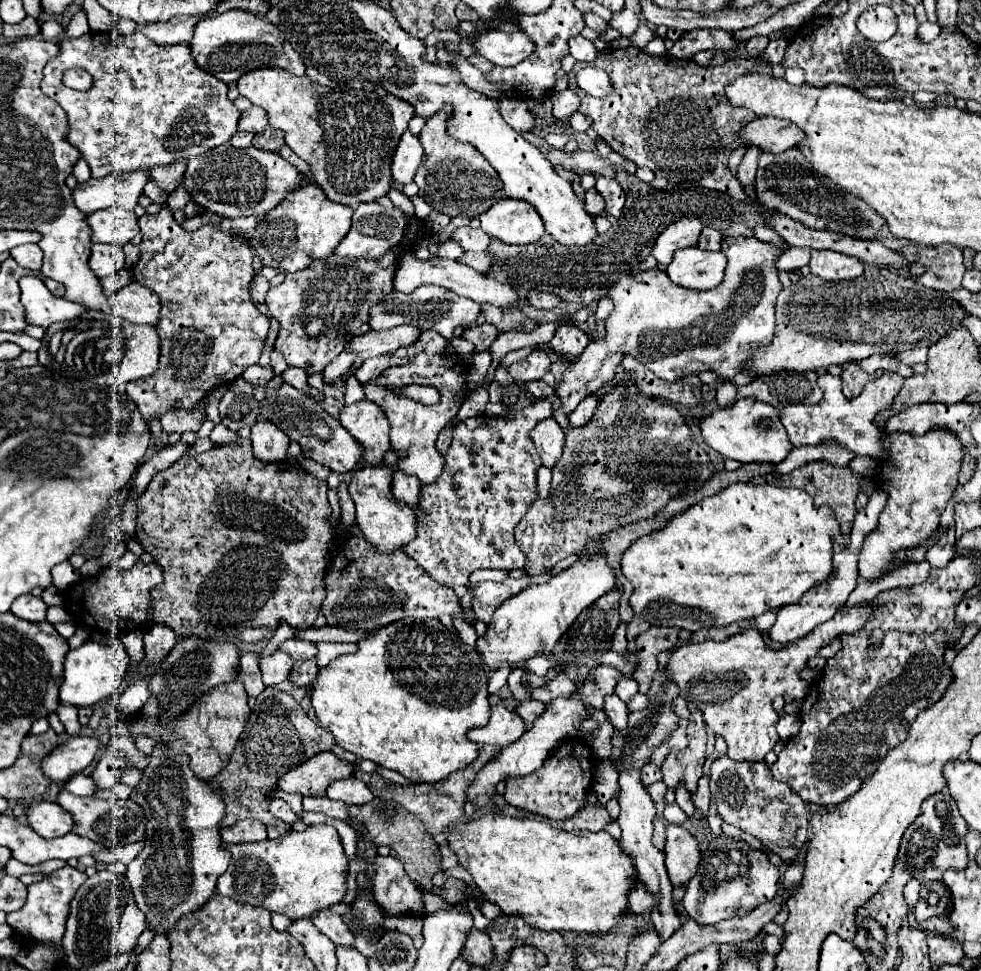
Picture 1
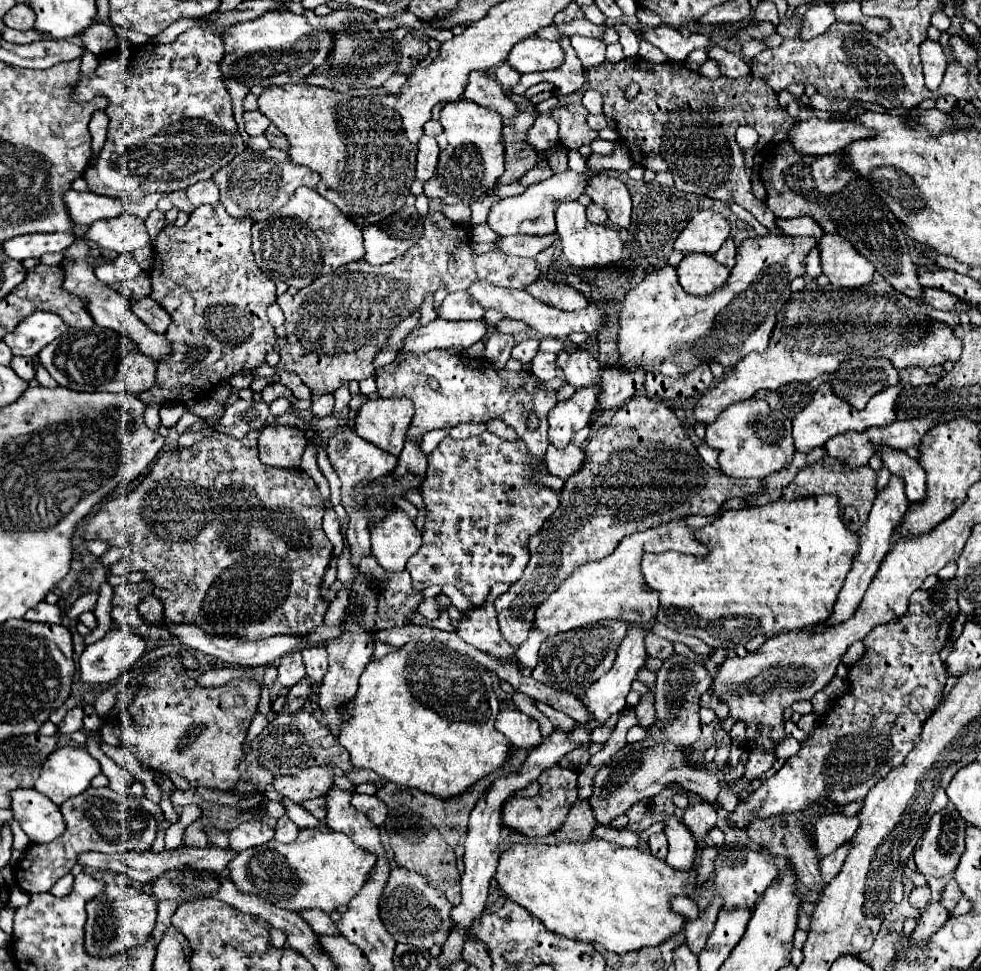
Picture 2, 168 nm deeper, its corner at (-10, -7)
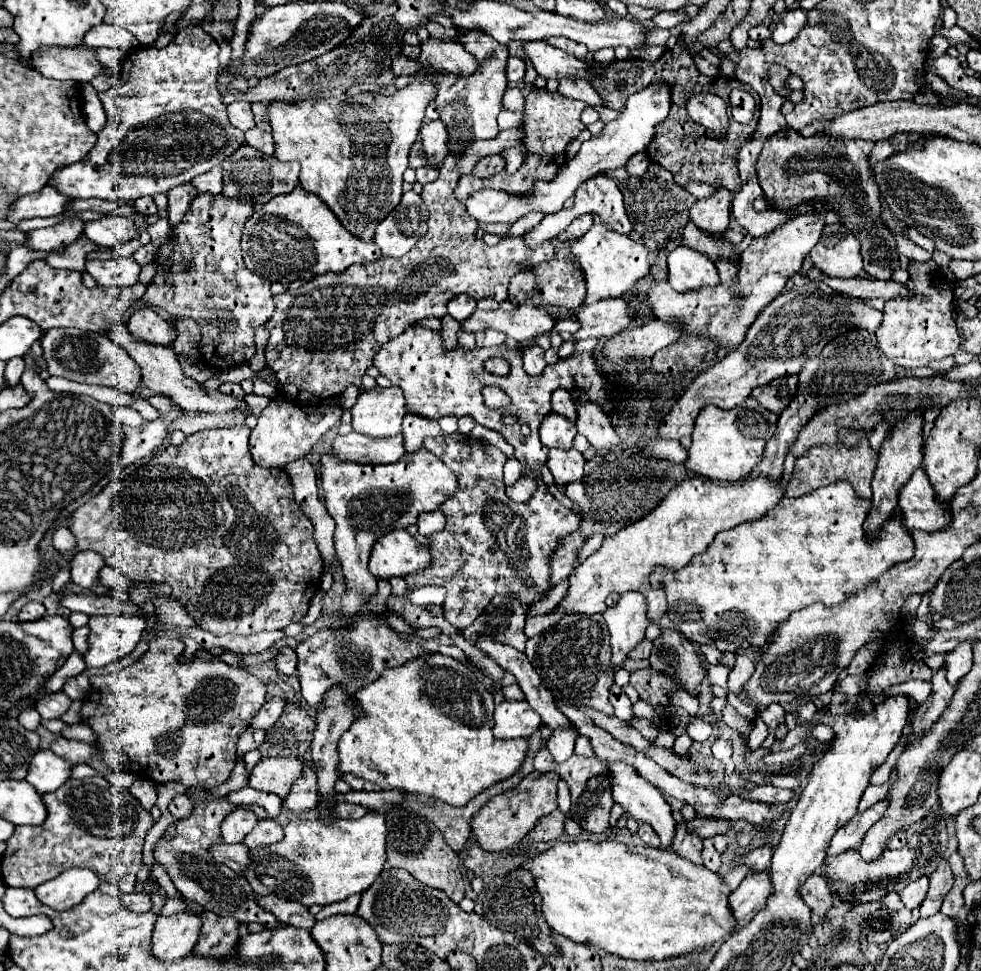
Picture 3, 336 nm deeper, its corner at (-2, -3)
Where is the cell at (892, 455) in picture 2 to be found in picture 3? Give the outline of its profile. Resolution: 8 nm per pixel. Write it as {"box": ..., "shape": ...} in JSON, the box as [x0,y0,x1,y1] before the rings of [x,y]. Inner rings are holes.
{"box":[898,469,952,533],"shape":[[[916,469],[910,481],[900,489],[898,499],[908,529],[936,533],[946,529],[952,521],[950,505],[946,501],[936,501],[936,491],[922,469]]]}

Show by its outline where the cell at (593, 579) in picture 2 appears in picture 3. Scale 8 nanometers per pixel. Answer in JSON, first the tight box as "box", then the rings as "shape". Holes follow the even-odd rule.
{"box":[540,475,786,627],"shape":[[[758,475],[758,477],[752,477],[748,481],[744,481],[742,485],[722,485],[722,483],[714,483],[714,481],[704,481],[700,477],[686,477],[682,479],[680,483],[676,483],[668,495],[656,505],[654,511],[650,511],[646,517],[642,517],[640,521],[624,527],[622,531],[618,531],[616,535],[612,537],[606,537],[606,541],[602,543],[602,547],[590,555],[580,567],[574,569],[574,575],[570,577],[570,589],[566,593],[566,597],[560,601],[558,609],[554,613],[548,613],[548,615],[542,615],[540,617],[540,623],[546,623],[546,627],[558,623],[564,615],[568,613],[586,613],[586,615],[594,615],[594,613],[604,613],[606,611],[606,597],[610,593],[626,593],[626,591],[640,591],[640,593],[646,593],[646,601],[648,601],[648,619],[650,621],[660,621],[662,615],[666,613],[668,609],[668,603],[666,603],[666,593],[662,587],[654,589],[650,585],[650,573],[654,567],[662,565],[670,571],[678,571],[682,569],[684,565],[690,563],[690,559],[698,553],[704,553],[708,549],[708,545],[712,543],[714,535],[720,533],[720,531],[726,531],[730,527],[736,527],[740,523],[746,523],[746,521],[754,521],[758,517],[764,517],[770,509],[774,509],[778,505],[778,501],[786,495],[786,489],[782,485],[782,479],[778,481],[772,481],[768,475]]]}

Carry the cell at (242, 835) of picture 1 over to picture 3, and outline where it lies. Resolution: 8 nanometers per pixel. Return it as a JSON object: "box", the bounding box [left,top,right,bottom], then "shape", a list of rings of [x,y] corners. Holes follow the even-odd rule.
{"box":[222,809,258,843],"shape":[[[234,809],[222,821],[222,841],[224,843],[240,843],[258,823],[258,817],[248,809]]]}

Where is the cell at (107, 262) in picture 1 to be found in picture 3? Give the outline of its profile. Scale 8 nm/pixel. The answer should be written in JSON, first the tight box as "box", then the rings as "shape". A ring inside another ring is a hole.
{"box":[86,257,140,287],"shape":[[[114,257],[114,259],[92,259],[86,263],[86,271],[104,287],[128,287],[138,281],[140,265],[132,257]]]}

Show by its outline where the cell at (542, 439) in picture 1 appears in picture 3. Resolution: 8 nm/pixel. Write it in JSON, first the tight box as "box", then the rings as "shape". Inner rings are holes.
{"box":[548,449,586,485],"shape":[[[550,449],[548,453],[548,469],[552,471],[556,483],[568,485],[572,481],[580,481],[584,477],[586,459],[576,449]]]}

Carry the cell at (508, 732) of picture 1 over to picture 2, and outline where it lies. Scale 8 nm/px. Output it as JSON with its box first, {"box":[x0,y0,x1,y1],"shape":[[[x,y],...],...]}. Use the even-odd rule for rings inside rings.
{"box":[496,709,542,749],"shape":[[[518,709],[500,711],[496,717],[496,729],[508,737],[514,749],[532,749],[534,745],[538,745],[538,741],[542,741],[538,721]]]}

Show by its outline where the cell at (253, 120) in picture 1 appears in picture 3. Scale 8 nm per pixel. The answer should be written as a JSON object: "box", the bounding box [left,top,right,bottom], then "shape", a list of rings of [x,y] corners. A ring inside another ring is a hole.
{"box":[226,101,256,131],"shape":[[[236,101],[236,103],[228,105],[226,111],[228,111],[230,123],[232,123],[234,127],[238,127],[240,131],[248,131],[248,129],[256,127],[256,125],[254,125],[254,115],[252,115],[250,103],[246,103],[246,101]]]}

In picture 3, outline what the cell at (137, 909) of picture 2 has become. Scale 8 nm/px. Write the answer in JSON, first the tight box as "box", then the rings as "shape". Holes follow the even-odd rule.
{"box":[122,891,152,913],"shape":[[[144,891],[122,893],[122,903],[124,903],[130,911],[134,911],[134,913],[146,913],[146,911],[150,911],[150,907],[152,907],[150,893],[144,893]]]}

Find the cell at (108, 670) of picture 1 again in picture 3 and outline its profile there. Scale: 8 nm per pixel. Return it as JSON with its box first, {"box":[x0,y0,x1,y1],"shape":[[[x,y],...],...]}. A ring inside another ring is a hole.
{"box":[84,615,146,667],"shape":[[[92,615],[88,627],[90,649],[84,661],[88,667],[104,667],[136,649],[146,619],[140,615]]]}

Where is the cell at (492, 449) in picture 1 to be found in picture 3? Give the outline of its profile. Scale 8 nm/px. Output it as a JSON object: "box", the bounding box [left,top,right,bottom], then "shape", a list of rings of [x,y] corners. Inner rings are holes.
{"box":[406,435,580,631],"shape":[[[438,435],[428,437],[424,441],[424,447],[432,451],[442,463],[446,463],[458,477],[458,493],[450,497],[442,505],[442,511],[446,515],[446,527],[440,533],[430,535],[432,545],[428,547],[434,555],[434,561],[430,569],[406,577],[408,587],[422,587],[422,585],[440,585],[446,589],[446,601],[444,601],[444,617],[458,627],[460,631],[474,623],[474,619],[484,611],[484,607],[496,597],[520,597],[522,605],[528,605],[528,611],[538,605],[544,595],[550,591],[550,555],[560,543],[562,537],[574,533],[580,525],[580,519],[566,509],[560,501],[554,499],[552,493],[544,487],[544,493],[536,493],[526,503],[514,503],[504,493],[504,481],[502,481],[502,467],[506,463],[506,455],[486,443],[472,439],[468,435]]]}

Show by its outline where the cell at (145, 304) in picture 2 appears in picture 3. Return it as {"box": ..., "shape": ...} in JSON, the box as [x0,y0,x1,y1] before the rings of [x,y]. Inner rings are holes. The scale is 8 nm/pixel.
{"box":[128,309,176,345],"shape":[[[152,309],[136,311],[128,321],[128,331],[136,341],[152,343],[152,345],[172,345],[176,339],[176,329],[168,325],[166,319],[162,319]]]}

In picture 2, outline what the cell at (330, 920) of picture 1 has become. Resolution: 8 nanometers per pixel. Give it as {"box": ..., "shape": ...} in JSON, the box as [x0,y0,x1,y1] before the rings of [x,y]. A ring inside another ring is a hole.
{"box":[302,909,340,937],"shape":[[[310,909],[310,911],[302,913],[302,919],[306,919],[306,923],[310,923],[310,927],[312,927],[316,933],[320,933],[320,935],[332,935],[332,937],[340,935],[340,933],[338,933],[338,927],[336,927],[336,923],[330,919],[330,915],[326,915],[326,913],[318,911],[318,909]]]}

